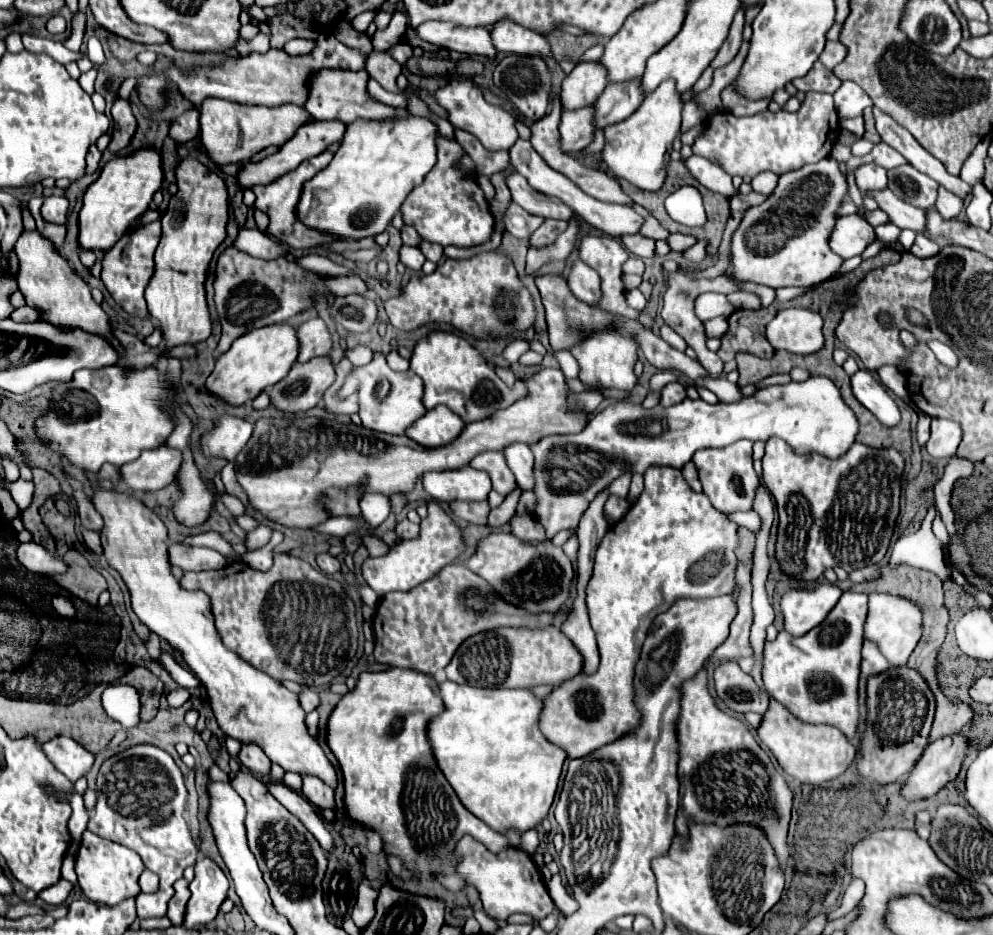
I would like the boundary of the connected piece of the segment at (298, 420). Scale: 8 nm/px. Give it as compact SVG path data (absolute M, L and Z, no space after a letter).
M546 368L546 370L540 370L536 376L532 376L532 378L524 378L524 382L526 382L528 394L526 394L526 396L522 396L522 400L516 400L516 402L514 402L514 406L510 406L510 408L504 408L504 410L494 412L494 416L488 416L486 420L466 424L466 426L464 426L464 430L462 430L462 434L460 434L456 440L452 440L450 444L444 444L442 448L426 448L426 446L422 446L422 444L418 444L418 442L410 440L408 436L378 434L378 432L370 432L370 430L368 430L368 428L364 428L364 426L356 426L356 424L340 424L340 422L326 422L326 420L322 420L322 418L308 418L308 416L302 416L302 414L286 414L286 418L282 418L282 416L274 416L274 418L260 418L260 420L254 424L254 434L252 434L252 438L248 440L248 452L244 450L244 452L242 452L242 458L238 458L238 462L236 462L236 482L238 482L238 484L242 486L242 490L246 492L248 506L250 506L254 512L260 512L260 514L262 514L262 516L266 516L268 520L272 520L272 522L276 522L276 524L280 524L280 526L286 526L286 528L312 528L312 526L316 526L316 524L320 524L320 522L324 522L324 520L328 518L328 516L326 516L326 512L324 512L324 508L316 504L316 498L324 496L326 488L330 488L330 486L336 486L336 488L346 488L346 486L350 486L350 484L358 482L360 478L370 476L370 482L368 482L368 486L366 486L366 492L370 492L370 490L372 490L372 492L382 492L382 494L408 492L408 490L414 486L414 482L416 482L422 474L426 474L426 472L430 472L430 470L438 470L438 472L440 472L440 470L450 470L450 468L468 466L468 462L470 462L470 460L472 460L478 452L484 452L484 450L502 450L502 448L506 448L506 446L508 446L508 444L512 444L512 442L532 444L532 442L536 442L536 440L540 440L540 438L544 438L544 436L550 436L550 434L570 434L570 432L580 432L580 430L586 426L588 412L586 412L586 410L582 410L582 408L574 408L574 406L570 404L570 388L568 388L566 376L564 376L564 372L562 372L560 368Z

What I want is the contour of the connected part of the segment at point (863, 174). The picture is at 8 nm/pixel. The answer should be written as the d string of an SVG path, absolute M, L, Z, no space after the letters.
M864 164L856 168L856 184L858 190L864 194L870 194L874 190L886 190L888 188L888 176L886 170L874 164Z

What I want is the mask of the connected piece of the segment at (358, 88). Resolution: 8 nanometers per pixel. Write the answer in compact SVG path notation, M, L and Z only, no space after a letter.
M362 68L362 70L320 70L312 76L310 80L310 96L308 96L308 102L306 102L306 110L310 112L310 116L314 120L340 120L344 124L350 124L358 118L364 118L364 120L384 120L384 118L398 118L398 116L408 116L408 110L402 110L402 108L392 108L392 106L386 106L386 104L380 104L376 100L372 100L364 88L366 88L366 82L368 82L368 72Z

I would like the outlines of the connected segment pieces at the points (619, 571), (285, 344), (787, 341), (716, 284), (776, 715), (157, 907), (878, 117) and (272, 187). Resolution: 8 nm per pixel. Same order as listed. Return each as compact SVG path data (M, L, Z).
M654 466L644 474L644 484L646 488L636 504L602 538L594 558L594 574L586 588L586 606L600 648L600 666L594 674L580 674L562 682L544 698L540 732L554 746L562 748L570 760L582 758L588 752L614 742L638 724L638 710L632 704L632 678L642 642L652 624L652 616L668 610L676 598L708 598L734 590L734 548L738 526L730 522L726 514L712 508L706 494L692 492L680 470Z
M276 324L258 328L254 332L246 332L246 336L234 340L230 350L216 360L216 368L206 380L206 390L230 406L242 406L244 402L250 402L260 392L264 392L266 386L284 380L296 356L298 340L294 328L290 328L288 324Z
M788 308L766 326L766 338L776 350L794 354L814 354L824 346L822 318L818 312Z
M682 271L674 272L670 274L668 278L668 287L664 294L664 305L661 311L661 316L664 318L664 322L684 338L684 342L696 352L696 358L698 362L706 368L706 372L712 376L712 378L718 378L722 372L724 372L724 362L706 348L706 334L704 334L704 326L702 322L698 319L698 316L694 314L694 300L704 294L704 292L736 292L736 290L744 290L744 292L754 292L760 296L762 300L762 306L768 306L770 302L774 302L776 298L776 292L772 288L766 288L766 286L756 286L756 284L736 284L734 280L730 280L728 276L718 276L714 280L706 280L706 278L688 278Z
M770 696L770 710L764 712L762 722L756 732L758 732L758 738L772 750L772 754L778 760L778 764L782 766L782 770L786 774L790 774L792 778L806 782L806 784L822 784L822 782L828 782L828 780L840 776L856 756L856 746L838 728L824 726L824 724L818 724L818 726L806 724L806 722L798 720L794 714L790 714L790 710L784 704L778 704L772 696Z
M136 744L102 762L96 776L96 806L90 814L88 830L136 850L148 870L160 876L160 888L154 894L138 894L138 918L166 916L166 904L174 896L172 884L182 878L184 868L194 866L198 850L192 842L190 828L184 820L186 786L182 772L172 756L152 744Z
M874 108L874 120L876 120L876 130L882 136L882 140L888 146L892 146L894 150L898 150L916 170L928 174L940 186L944 186L946 190L950 190L952 194L956 194L962 200L968 194L972 194L972 186L970 184L966 184L960 176L948 174L940 160L936 160L930 152L926 152L906 128L902 128L898 122L894 122L880 108Z
M324 150L322 154L314 156L312 160L302 162L296 170L286 172L284 176L276 178L274 182L270 182L270 184L266 184L266 186L256 186L256 188L252 188L254 194L256 194L254 206L260 208L262 212L266 212L268 218L270 218L268 234L270 234L272 238L276 238L278 242L288 244L288 248L314 248L314 246L318 246L318 244L324 244L324 242L332 240L328 234L322 234L322 232L312 230L312 228L306 228L306 226L296 218L296 204L298 204L298 200L300 200L302 184L304 184L306 180L310 180L312 176L316 176L322 168L326 168L330 160L332 160L332 152L330 152L330 150Z

